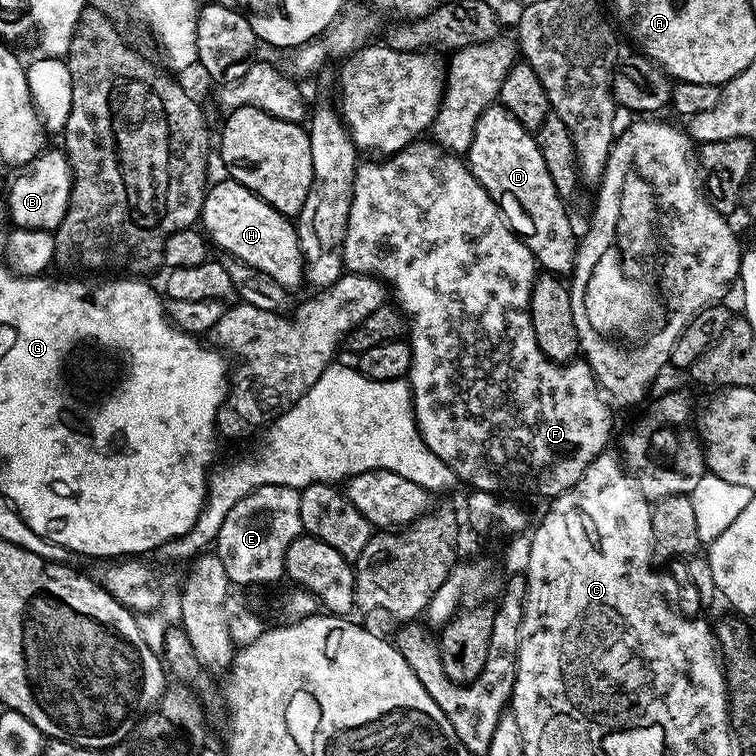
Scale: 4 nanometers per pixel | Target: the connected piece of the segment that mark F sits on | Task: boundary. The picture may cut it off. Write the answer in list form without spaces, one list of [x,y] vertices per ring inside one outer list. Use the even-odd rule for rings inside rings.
[[[417,142],[403,148],[401,152],[393,152],[387,158],[372,158],[369,164],[357,163],[352,205],[348,229],[344,239],[344,266],[349,272],[361,272],[367,276],[376,276],[390,286],[390,292],[396,296],[416,296],[416,304],[403,307],[406,317],[406,328],[410,333],[412,345],[412,365],[406,377],[406,383],[412,389],[412,413],[416,415],[416,425],[420,437],[426,442],[428,449],[442,458],[446,466],[450,466],[453,477],[457,481],[465,480],[469,489],[478,492],[495,492],[497,494],[516,494],[512,492],[533,492],[536,496],[555,498],[578,482],[597,456],[605,451],[608,434],[612,430],[612,412],[609,401],[602,395],[593,374],[592,368],[583,359],[576,358],[571,363],[556,364],[548,360],[546,354],[538,348],[535,341],[534,327],[528,313],[528,298],[532,284],[538,275],[538,265],[532,252],[519,236],[512,231],[507,220],[500,213],[500,208],[490,198],[488,191],[474,178],[467,163],[459,155],[440,147],[435,142]],[[498,310],[508,310],[506,317],[498,316]]]

